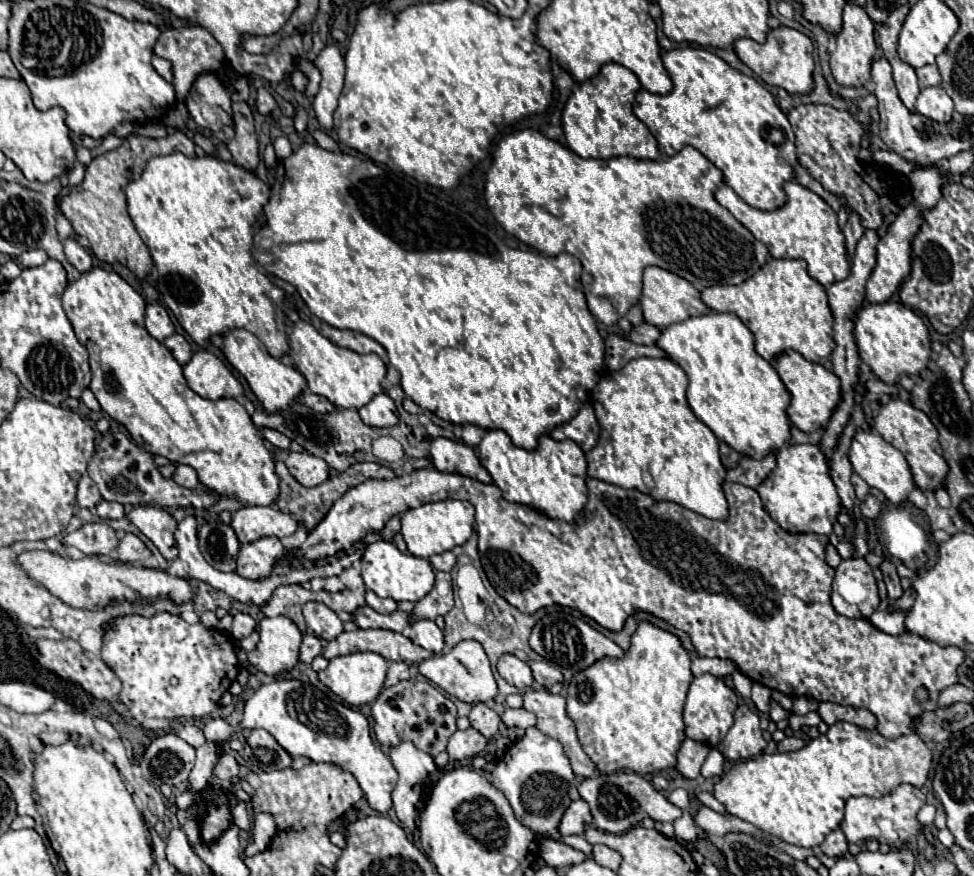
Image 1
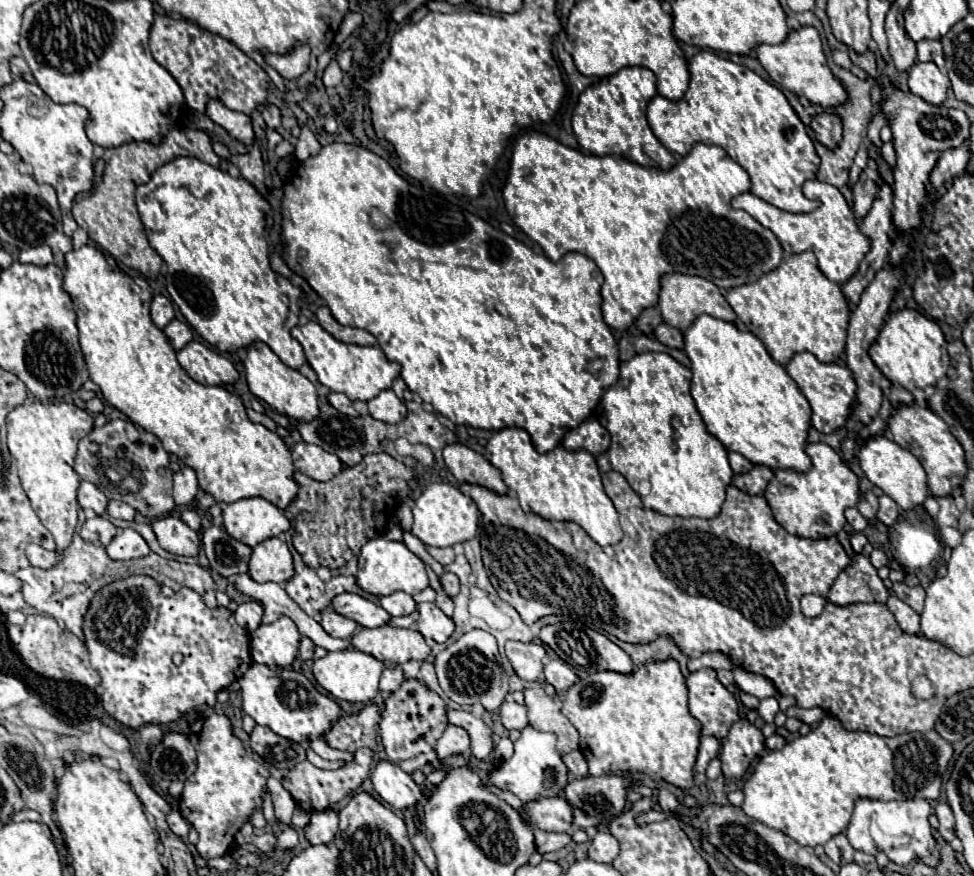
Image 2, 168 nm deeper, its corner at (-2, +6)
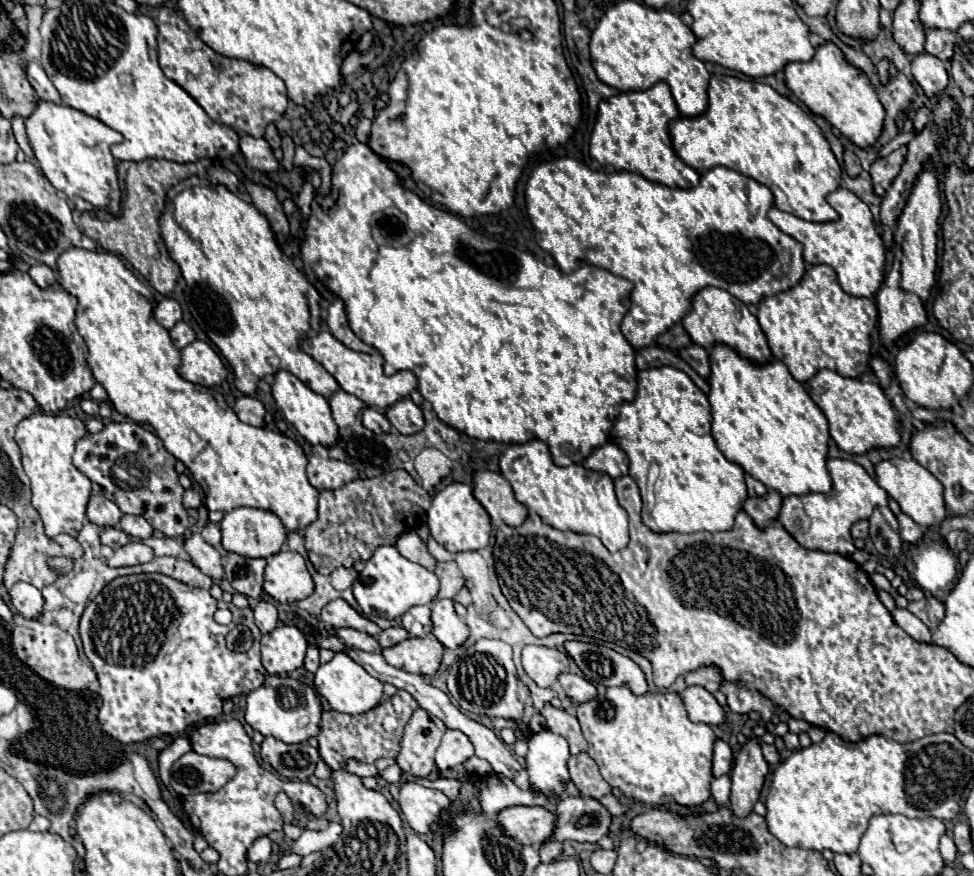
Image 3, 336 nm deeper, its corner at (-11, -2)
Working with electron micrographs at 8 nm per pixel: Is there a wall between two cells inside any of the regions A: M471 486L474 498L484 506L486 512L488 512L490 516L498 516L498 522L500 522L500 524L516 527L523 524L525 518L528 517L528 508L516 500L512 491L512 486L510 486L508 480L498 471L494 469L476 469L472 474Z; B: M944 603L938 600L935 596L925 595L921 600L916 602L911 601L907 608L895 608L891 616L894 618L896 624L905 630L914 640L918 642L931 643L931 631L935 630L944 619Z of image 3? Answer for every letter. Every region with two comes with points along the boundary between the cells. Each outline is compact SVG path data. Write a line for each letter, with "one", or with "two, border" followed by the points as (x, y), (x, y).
A: one
B: two, border (906, 609), (911, 611), (931, 630)

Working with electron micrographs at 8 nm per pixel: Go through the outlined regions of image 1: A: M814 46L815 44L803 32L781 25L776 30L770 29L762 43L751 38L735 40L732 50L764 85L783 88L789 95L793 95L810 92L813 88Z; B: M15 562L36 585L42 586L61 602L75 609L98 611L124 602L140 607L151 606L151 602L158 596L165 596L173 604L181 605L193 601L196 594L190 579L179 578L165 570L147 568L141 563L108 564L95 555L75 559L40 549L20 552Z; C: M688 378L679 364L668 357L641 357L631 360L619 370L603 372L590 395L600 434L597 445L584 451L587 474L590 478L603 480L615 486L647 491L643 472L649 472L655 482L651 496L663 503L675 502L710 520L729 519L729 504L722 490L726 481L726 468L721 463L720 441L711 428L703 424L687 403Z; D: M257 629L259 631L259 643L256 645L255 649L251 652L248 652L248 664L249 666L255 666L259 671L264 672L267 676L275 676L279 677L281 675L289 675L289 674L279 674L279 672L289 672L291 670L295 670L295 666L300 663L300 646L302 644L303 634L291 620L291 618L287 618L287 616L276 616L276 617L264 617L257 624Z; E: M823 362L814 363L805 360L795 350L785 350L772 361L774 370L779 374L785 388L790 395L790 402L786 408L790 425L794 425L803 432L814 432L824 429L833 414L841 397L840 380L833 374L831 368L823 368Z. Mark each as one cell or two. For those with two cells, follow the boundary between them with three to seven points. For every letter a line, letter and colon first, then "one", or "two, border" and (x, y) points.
A: one
B: one
C: one
D: one
E: one

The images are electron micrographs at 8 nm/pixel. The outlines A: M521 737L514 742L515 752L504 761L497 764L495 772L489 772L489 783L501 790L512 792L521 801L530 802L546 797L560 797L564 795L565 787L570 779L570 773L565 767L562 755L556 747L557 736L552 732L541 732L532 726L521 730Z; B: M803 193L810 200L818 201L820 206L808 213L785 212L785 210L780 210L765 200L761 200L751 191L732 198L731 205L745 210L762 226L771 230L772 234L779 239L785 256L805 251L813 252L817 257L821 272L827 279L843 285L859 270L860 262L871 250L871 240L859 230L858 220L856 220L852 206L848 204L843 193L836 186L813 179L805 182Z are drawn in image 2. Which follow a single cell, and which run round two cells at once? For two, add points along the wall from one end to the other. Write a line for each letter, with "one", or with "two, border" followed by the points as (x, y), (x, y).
A: one
B: one

